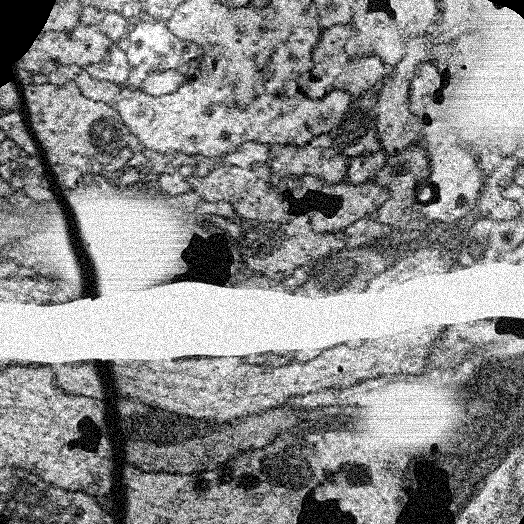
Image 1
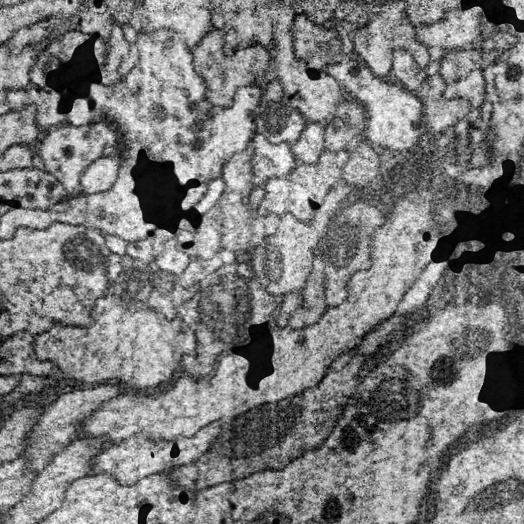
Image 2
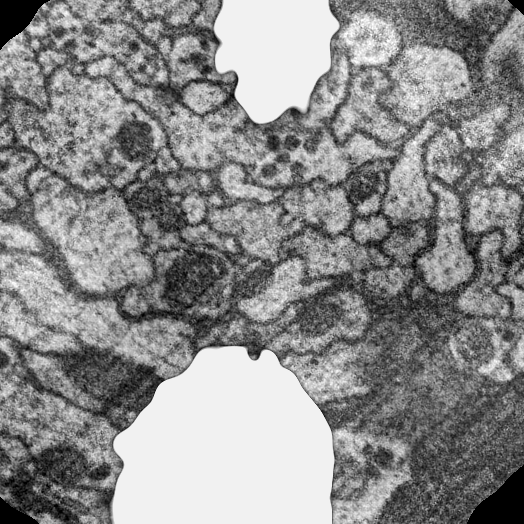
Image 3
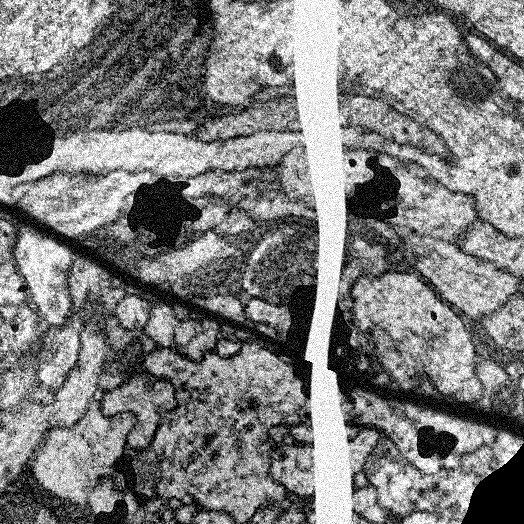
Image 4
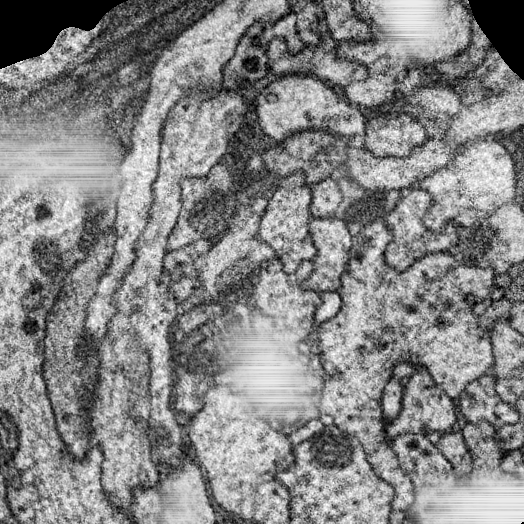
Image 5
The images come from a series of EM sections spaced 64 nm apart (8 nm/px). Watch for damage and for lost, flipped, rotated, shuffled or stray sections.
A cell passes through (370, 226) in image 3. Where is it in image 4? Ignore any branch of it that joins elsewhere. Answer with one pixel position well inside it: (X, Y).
(134, 312)

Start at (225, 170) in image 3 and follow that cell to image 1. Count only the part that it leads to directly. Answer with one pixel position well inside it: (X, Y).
(255, 152)

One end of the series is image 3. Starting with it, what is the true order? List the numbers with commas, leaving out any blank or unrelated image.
3, 2, 1, 5, 4

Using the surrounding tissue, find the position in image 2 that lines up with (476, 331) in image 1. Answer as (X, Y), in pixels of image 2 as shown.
(467, 179)

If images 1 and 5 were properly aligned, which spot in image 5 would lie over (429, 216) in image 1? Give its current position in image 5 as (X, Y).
(265, 126)

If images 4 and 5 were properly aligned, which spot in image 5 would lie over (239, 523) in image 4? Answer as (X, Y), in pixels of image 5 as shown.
(497, 363)

